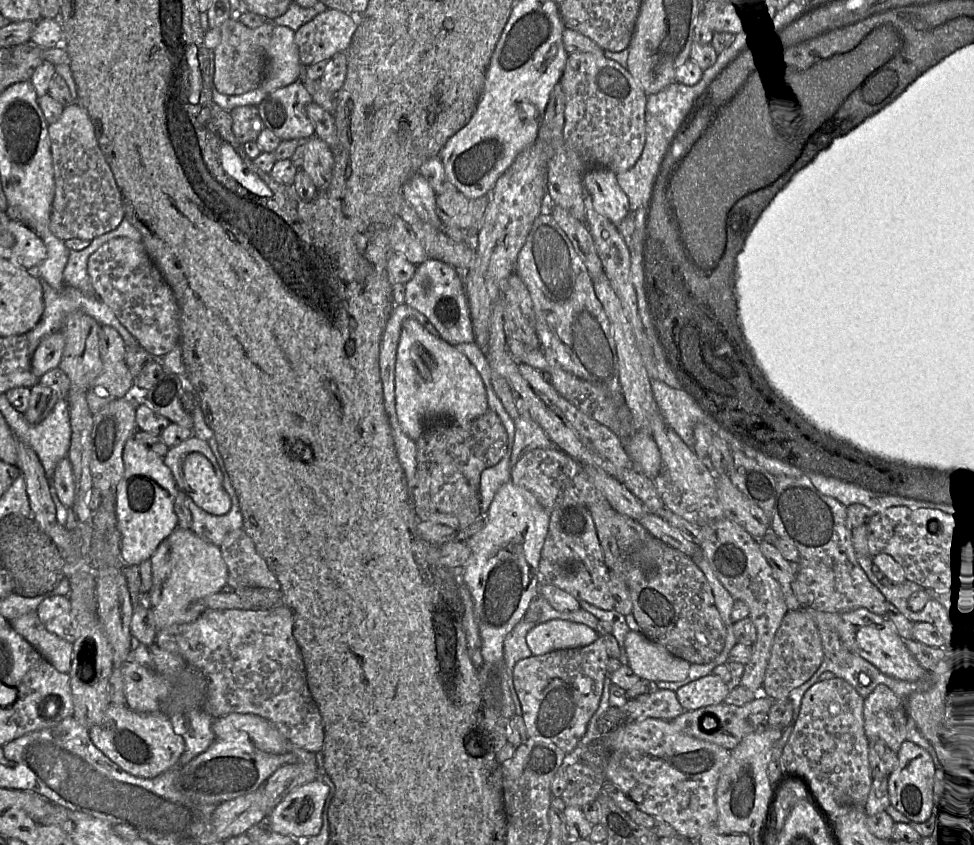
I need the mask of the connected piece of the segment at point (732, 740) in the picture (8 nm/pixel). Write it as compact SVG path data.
M762 695L742 706L721 703L691 711L685 710L681 715L672 719L671 724L676 730L696 739L732 750L746 735L763 727L774 701L768 695Z

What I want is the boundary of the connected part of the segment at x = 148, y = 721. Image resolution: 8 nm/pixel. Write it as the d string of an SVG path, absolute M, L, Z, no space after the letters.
M110 703L99 725L88 730L93 744L124 771L142 778L154 778L176 767L185 751L184 738L175 732L171 709L139 713L127 705Z

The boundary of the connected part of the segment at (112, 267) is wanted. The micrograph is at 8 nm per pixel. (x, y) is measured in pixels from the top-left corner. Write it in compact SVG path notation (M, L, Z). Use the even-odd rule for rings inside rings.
M126 237L109 240L90 255L87 270L96 296L107 304L120 323L137 339L149 353L162 357L179 345L179 312L171 288L148 256L142 242Z

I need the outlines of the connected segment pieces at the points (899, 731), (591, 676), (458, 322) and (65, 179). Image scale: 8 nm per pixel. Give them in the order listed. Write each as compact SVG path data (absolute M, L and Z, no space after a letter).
M877 685L865 698L863 718L868 739L882 739L898 753L906 740L907 712L903 701L888 686Z
M599 636L584 647L554 650L519 660L513 669L513 684L521 703L527 738L555 744L566 755L571 753L600 705L608 659L605 643Z
M432 258L417 265L411 280L404 284L404 303L423 314L445 342L453 346L475 342L463 278L452 265Z
M77 103L64 107L61 117L48 125L54 171L55 195L50 216L50 230L59 239L94 238L116 229L124 219L124 204L114 175L99 147L93 124L86 110Z

